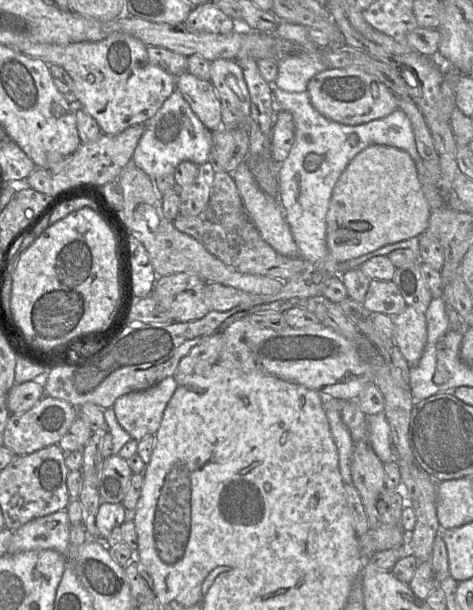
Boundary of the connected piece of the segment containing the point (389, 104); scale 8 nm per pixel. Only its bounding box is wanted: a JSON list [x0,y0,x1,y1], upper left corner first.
[308,68,398,125]

